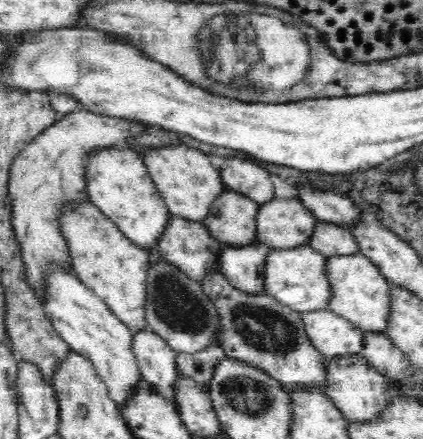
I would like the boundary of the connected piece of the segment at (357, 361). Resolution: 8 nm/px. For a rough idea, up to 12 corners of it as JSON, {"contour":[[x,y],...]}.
{"contour":[[362,354],[333,356],[326,394],[347,422],[376,419],[388,378]]}

